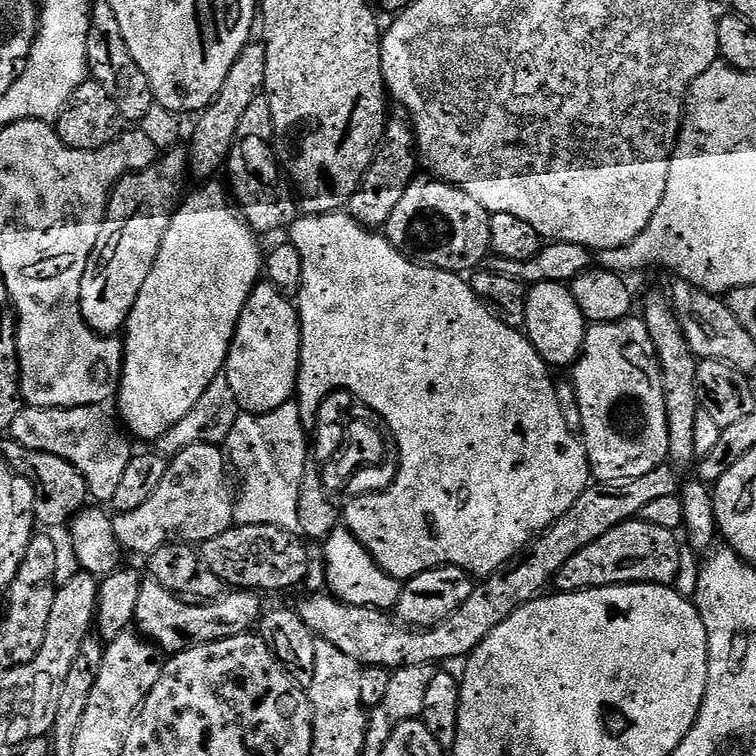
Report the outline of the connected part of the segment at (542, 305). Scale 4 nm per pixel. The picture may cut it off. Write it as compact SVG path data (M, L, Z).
M542 282L528 288L526 302L526 322L523 331L534 350L553 369L564 368L576 363L584 345L586 321L582 310L578 310L578 302L574 302L574 294L568 284Z

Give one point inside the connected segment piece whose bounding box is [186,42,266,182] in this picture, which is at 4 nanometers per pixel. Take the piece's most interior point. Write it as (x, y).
(216, 131)

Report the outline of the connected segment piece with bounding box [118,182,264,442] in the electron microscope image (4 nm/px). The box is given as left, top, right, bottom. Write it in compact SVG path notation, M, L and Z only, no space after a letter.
M216 182L205 183L197 192L183 197L162 238L154 270L150 270L134 302L134 310L130 310L128 323L122 329L124 369L118 393L119 419L123 427L140 440L154 442L166 434L170 426L182 422L182 418L194 410L198 398L206 394L206 386L223 373L238 318L248 295L262 280L264 256L256 241L259 240L257 233L234 207L226 188L224 193L222 185L212 183Z

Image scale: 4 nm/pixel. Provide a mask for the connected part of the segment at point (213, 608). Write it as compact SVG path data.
M144 578L141 579L138 590L138 606L134 609L134 628L161 653L185 652L187 648L197 648L203 644L222 642L226 638L251 633L262 615L259 599L261 597L255 591L232 590L216 600L189 602L175 596L164 586L158 586L156 580Z

